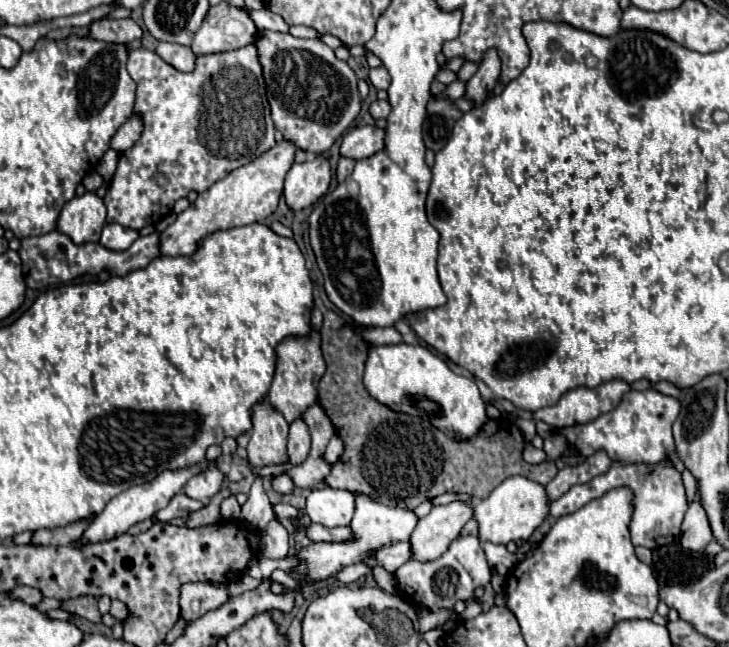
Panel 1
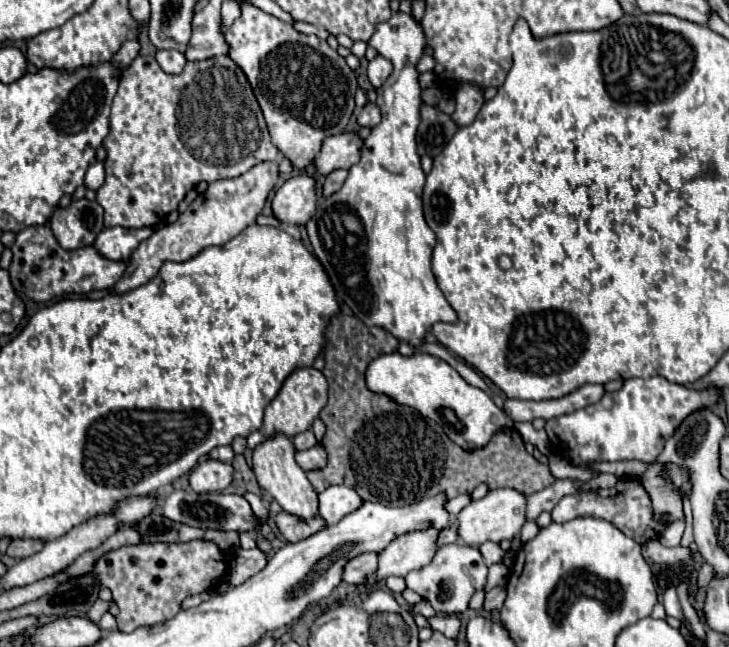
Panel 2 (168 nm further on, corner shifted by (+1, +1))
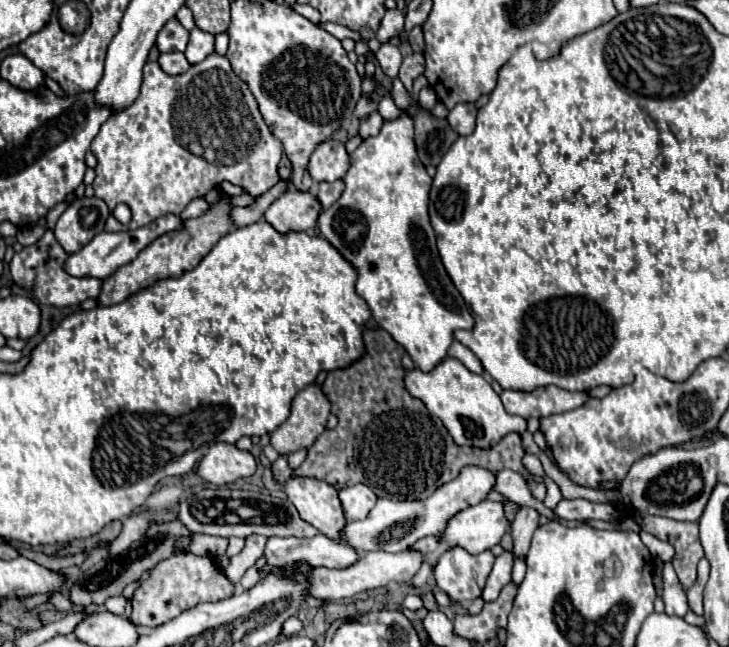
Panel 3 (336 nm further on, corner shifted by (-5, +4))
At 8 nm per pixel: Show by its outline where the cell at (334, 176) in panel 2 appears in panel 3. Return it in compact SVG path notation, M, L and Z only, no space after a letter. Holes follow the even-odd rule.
M336 180L336 182L320 182L318 200L322 204L322 210L328 210L340 198L342 190L344 190L344 182L342 180Z

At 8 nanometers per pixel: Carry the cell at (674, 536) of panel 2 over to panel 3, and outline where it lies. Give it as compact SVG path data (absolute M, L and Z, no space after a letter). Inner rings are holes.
M640 532L640 538L642 542L646 544L646 548L652 552L652 558L658 558L662 562L668 562L672 560L674 556L674 548L668 544L668 542L662 541L648 532Z

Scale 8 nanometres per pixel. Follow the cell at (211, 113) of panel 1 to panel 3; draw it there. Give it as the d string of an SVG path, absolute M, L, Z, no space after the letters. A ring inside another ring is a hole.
M210 54L204 62L190 66L190 70L180 76L168 76L160 70L158 62L148 62L144 66L140 96L128 110L118 112L104 122L100 134L92 140L90 150L98 160L92 186L96 198L108 204L110 216L106 220L106 230L112 232L146 226L164 214L180 214L190 200L204 198L222 182L238 184L252 196L260 196L278 182L278 162L284 154L282 142L268 130L252 92L240 76L236 76L228 58L218 54ZM120 202L132 210L132 220L126 226L112 216Z

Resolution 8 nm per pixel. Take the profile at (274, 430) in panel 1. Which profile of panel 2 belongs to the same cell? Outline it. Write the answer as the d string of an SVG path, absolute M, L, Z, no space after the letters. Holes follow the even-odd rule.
M272 435L266 437L252 453L252 469L256 473L256 479L262 489L266 489L286 513L298 515L302 519L310 519L318 513L318 495L312 489L310 481L306 479L306 473L300 469L300 465L294 459L296 449L292 445L292 439L286 435Z

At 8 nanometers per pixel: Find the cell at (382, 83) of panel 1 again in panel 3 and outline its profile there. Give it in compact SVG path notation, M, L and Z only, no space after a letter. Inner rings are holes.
M392 42L382 44L380 50L376 52L376 60L378 60L378 64L386 76L390 76L390 78L398 76L398 70L402 64L402 52L398 46L394 46Z

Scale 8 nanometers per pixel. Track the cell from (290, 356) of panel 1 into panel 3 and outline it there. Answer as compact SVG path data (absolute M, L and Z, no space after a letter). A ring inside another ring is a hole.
M310 384L296 394L292 400L290 418L272 432L270 444L278 454L286 456L300 448L310 448L326 430L328 416L330 402L322 394L320 386Z

